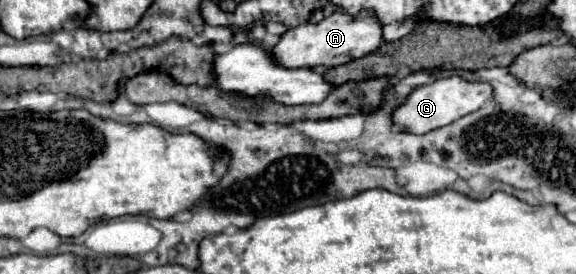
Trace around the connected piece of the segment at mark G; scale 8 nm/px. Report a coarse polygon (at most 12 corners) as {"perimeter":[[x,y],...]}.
{"perimeter":[[462,77],[416,87],[392,111],[406,133],[428,133],[484,105],[488,83]]}

